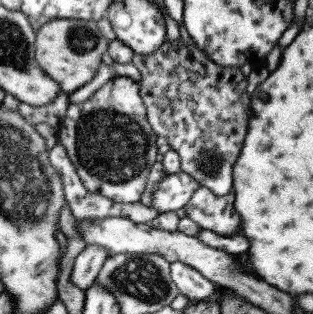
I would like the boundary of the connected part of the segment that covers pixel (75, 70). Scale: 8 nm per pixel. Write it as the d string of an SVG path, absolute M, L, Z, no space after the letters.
M53 19L43 23L34 33L35 62L66 94L91 81L109 43L99 33L95 22L77 19Z

